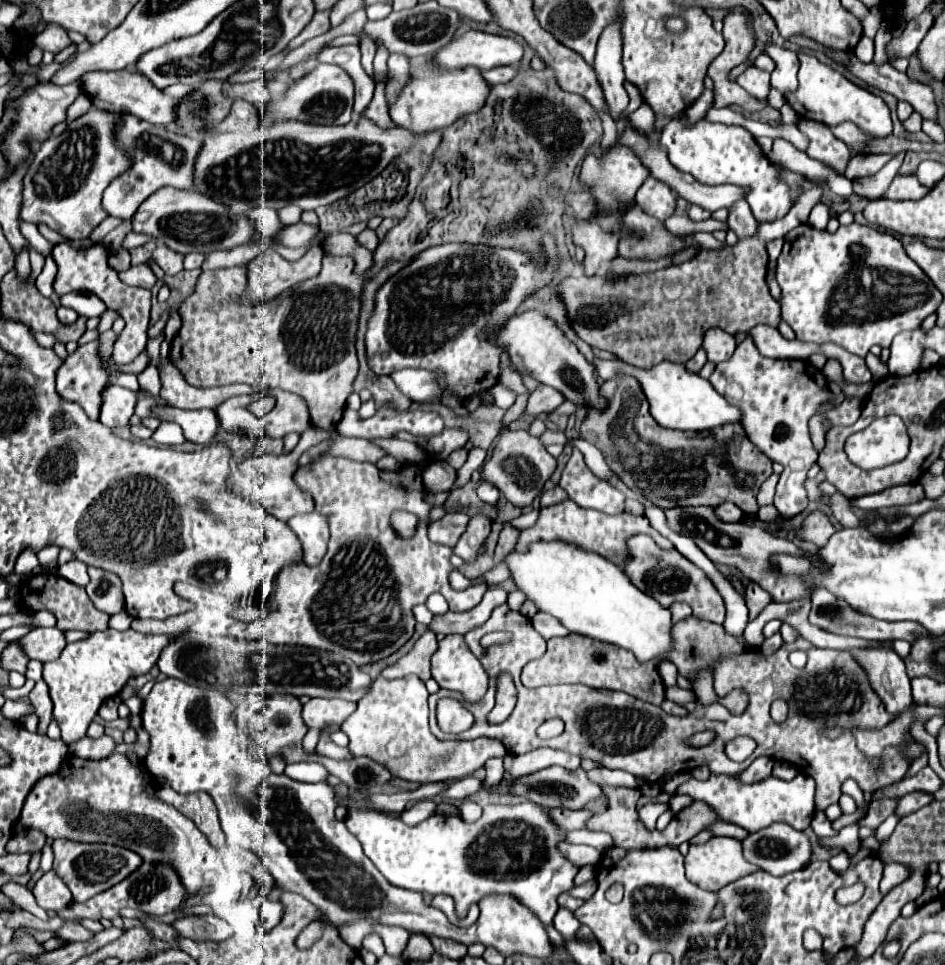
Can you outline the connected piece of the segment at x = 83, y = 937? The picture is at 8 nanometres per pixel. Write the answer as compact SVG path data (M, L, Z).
M66 922L60 930L54 934L62 934L68 942L88 942L90 940L90 930L86 930L80 922Z

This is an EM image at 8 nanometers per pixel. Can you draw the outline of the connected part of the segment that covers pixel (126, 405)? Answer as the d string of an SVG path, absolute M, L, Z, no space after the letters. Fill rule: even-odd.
M108 384L102 388L102 406L100 406L100 422L108 428L112 426L128 426L130 416L134 414L136 394L122 386Z

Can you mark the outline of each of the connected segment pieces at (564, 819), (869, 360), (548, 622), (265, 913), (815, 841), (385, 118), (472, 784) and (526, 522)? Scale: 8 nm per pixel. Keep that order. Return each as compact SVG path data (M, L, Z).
M554 808L550 810L550 816L554 822L560 822L560 826L566 826L566 830L582 830L586 828L586 822L594 816L592 810L566 810L566 808Z
M868 354L868 356L866 356L866 366L870 368L870 372L872 372L874 376L874 382L882 380L882 378L885 378L889 373L888 366L886 366L878 356L874 356L874 354Z
M536 614L534 618L530 618L530 622L532 622L534 630L536 630L544 640L548 640L548 638L552 638L552 636L566 636L566 634L568 634L568 630L566 630L554 616L550 616L550 614Z
M264 900L262 902L262 908L260 908L260 924L264 930L272 930L278 922L280 922L280 916L282 916L282 904L280 902L268 902Z
M808 827L804 833L808 836L812 844L812 861L828 861L830 859L828 850L820 845L820 839L815 835L811 827Z
M376 84L374 98L372 98L372 102L364 108L362 116L370 118L370 120L378 120L378 124L382 124L382 126L394 126L394 124L390 122L390 116L388 116L388 104L386 104L386 100L384 100L384 90L386 90L384 84Z
M466 776L466 778L460 778L460 780L452 780L452 782L446 782L446 790L442 792L444 798L466 798L474 792L478 792L482 788L482 782L474 776Z
M530 510L530 512L524 512L520 518L512 520L512 526L518 526L518 528L530 528L530 526L534 526L536 518L538 518L538 510Z

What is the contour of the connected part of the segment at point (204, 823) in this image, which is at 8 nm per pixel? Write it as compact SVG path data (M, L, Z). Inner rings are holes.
M154 784L150 786L152 794L162 798L166 804L174 806L176 810L180 810L182 814L186 814L202 834L206 834L208 842L214 848L220 848L224 844L224 834L218 822L218 812L216 806L212 802L212 798L206 792L198 792L198 794L178 794L172 788L156 788Z

